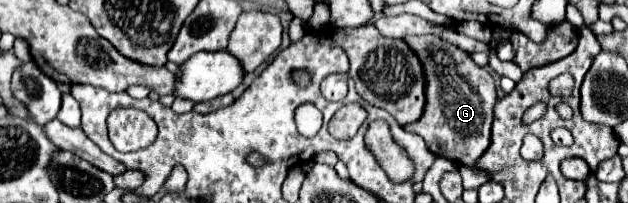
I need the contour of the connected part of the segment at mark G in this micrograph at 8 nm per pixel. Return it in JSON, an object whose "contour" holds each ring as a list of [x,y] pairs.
{"contour":[[[407,36],[403,40],[417,54],[425,76],[423,114],[417,122],[405,124],[403,128],[419,134],[435,156],[453,160],[459,166],[471,166],[475,158],[487,150],[489,142],[493,104],[497,98],[491,74],[485,68],[477,66],[467,52],[439,36]]]}

